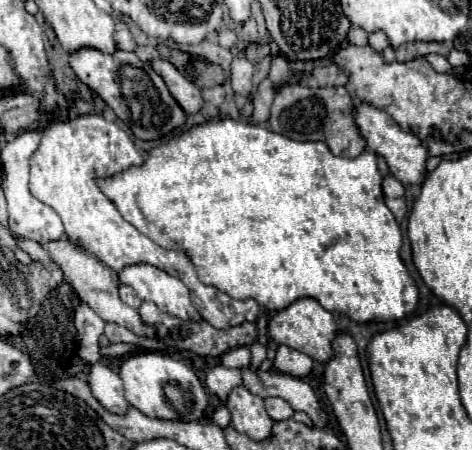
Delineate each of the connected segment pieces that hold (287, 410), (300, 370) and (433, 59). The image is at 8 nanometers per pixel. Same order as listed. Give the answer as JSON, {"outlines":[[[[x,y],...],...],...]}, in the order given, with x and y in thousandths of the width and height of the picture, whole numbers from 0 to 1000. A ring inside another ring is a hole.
{"outlines":[[[[564,884],[559,893],[564,893],[564,916],[576,933],[606,933],[606,929],[619,929],[619,920],[623,920],[619,902],[606,889]]],[[[589,769],[585,796],[581,796],[581,818],[593,822],[597,831],[614,831],[627,840],[644,840],[657,831],[665,800],[631,778],[619,778],[610,769]]],[[[903,120],[903,133],[915,142],[915,151],[924,160],[953,160],[958,147],[949,142],[949,133],[936,120]]]]}

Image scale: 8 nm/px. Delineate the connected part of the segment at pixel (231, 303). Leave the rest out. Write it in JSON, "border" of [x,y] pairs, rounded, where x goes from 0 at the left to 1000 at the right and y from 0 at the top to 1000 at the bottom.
{"border":[[[174,253],[140,271],[119,267],[81,280],[76,289],[89,298],[89,307],[85,329],[64,347],[64,427],[85,449],[119,467],[148,533],[161,533],[174,551],[186,551],[186,560],[195,560],[246,604],[284,582],[314,582],[356,604],[360,613],[381,618],[403,640],[407,671],[424,702],[462,733],[483,733],[504,720],[547,711],[551,684],[542,667],[496,667],[483,653],[428,631],[394,564],[352,556],[314,533],[314,524],[271,498],[242,462],[242,453],[212,427],[199,391],[233,391],[275,369],[301,364],[301,347],[288,338],[280,307],[258,284],[250,284],[242,271],[233,276],[212,253]]]}

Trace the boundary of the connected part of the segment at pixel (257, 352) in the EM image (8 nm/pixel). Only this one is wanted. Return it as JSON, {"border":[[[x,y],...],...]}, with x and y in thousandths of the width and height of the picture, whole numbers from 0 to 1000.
{"border":[[[538,760],[538,764],[530,769],[530,778],[534,778],[534,804],[530,804],[530,818],[542,822],[542,818],[551,813],[551,804],[564,796],[564,773],[559,773],[551,760]]]}

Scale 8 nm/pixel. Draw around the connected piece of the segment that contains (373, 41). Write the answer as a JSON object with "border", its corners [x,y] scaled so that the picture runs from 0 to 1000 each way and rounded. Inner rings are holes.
{"border":[[[797,67],[797,71],[780,76],[780,93],[784,93],[784,102],[788,102],[797,116],[809,116],[809,111],[822,102],[822,84],[818,84],[818,76],[814,76],[809,67]]]}

